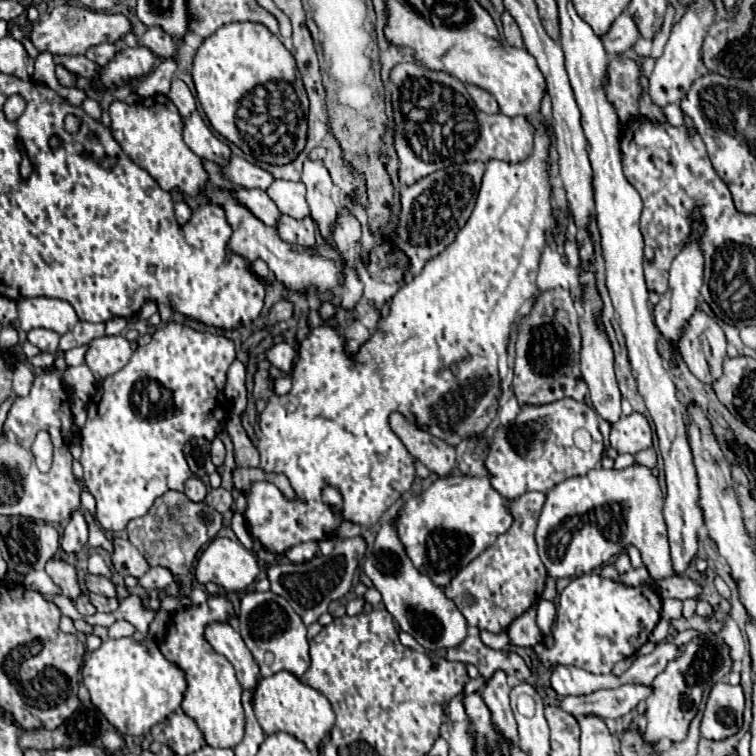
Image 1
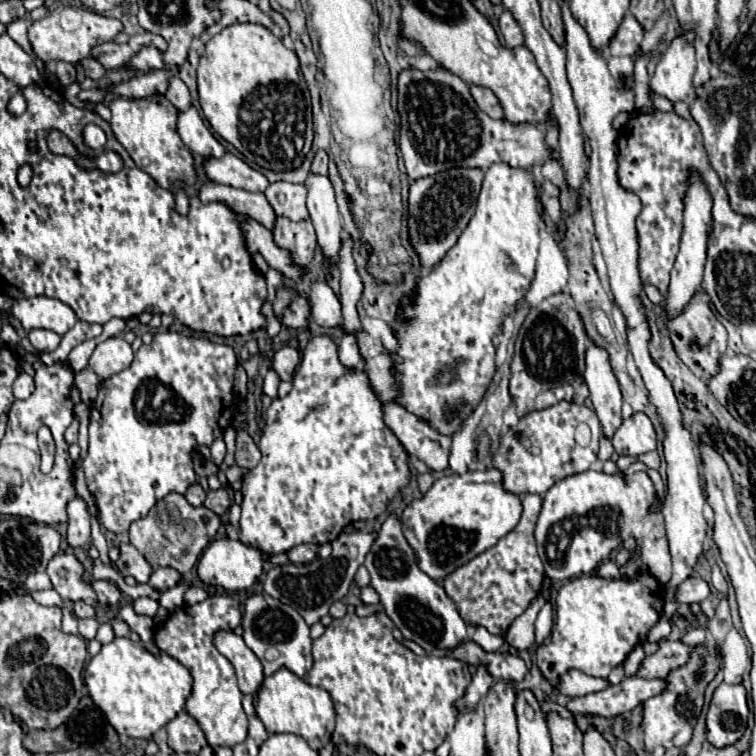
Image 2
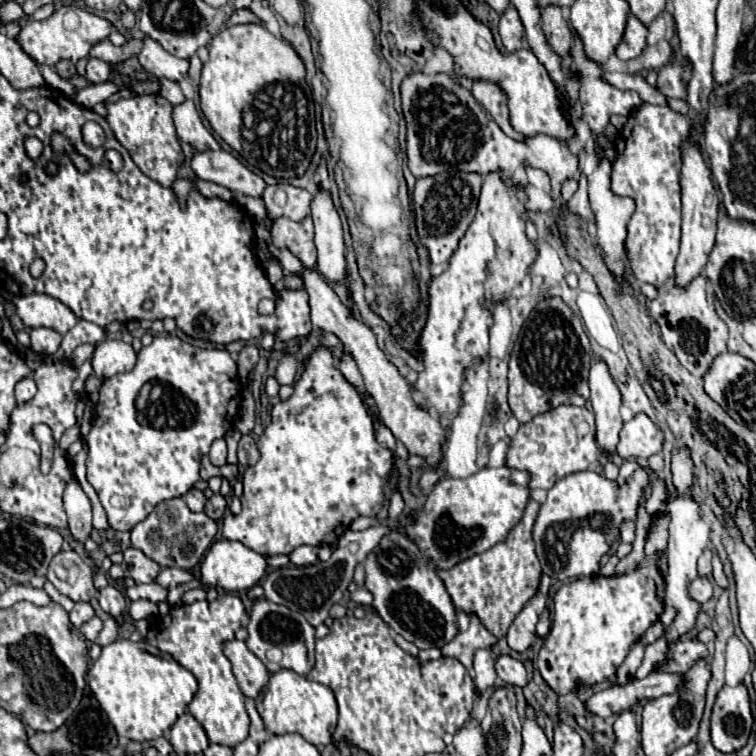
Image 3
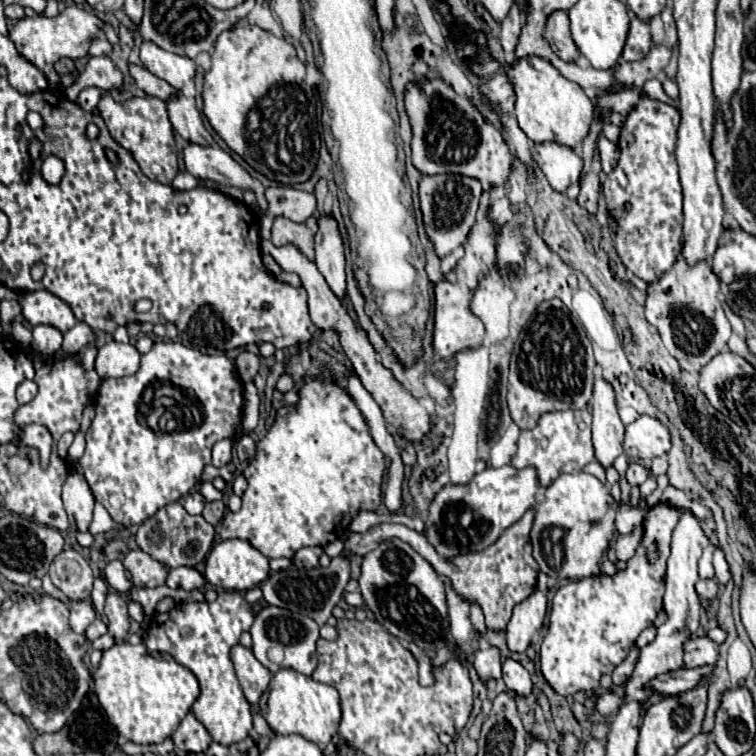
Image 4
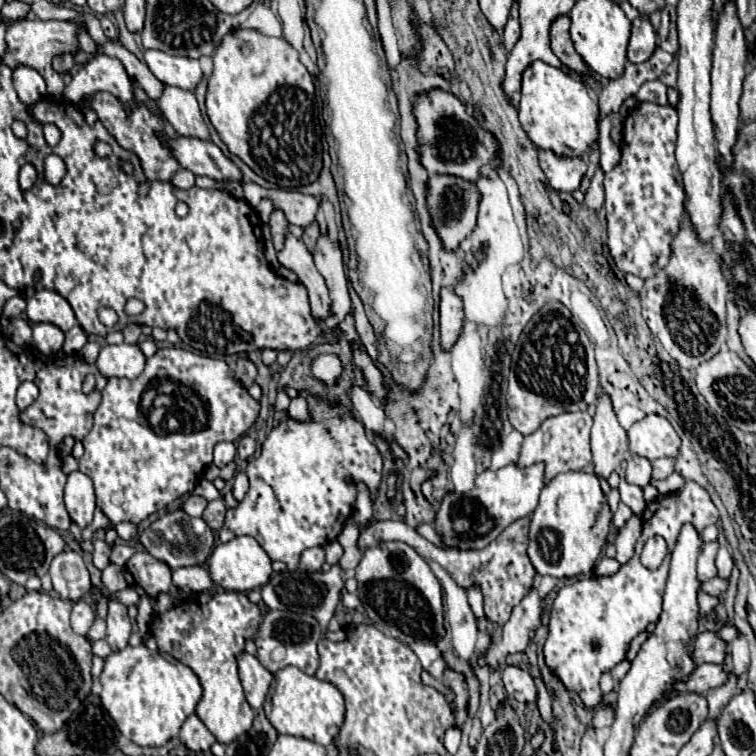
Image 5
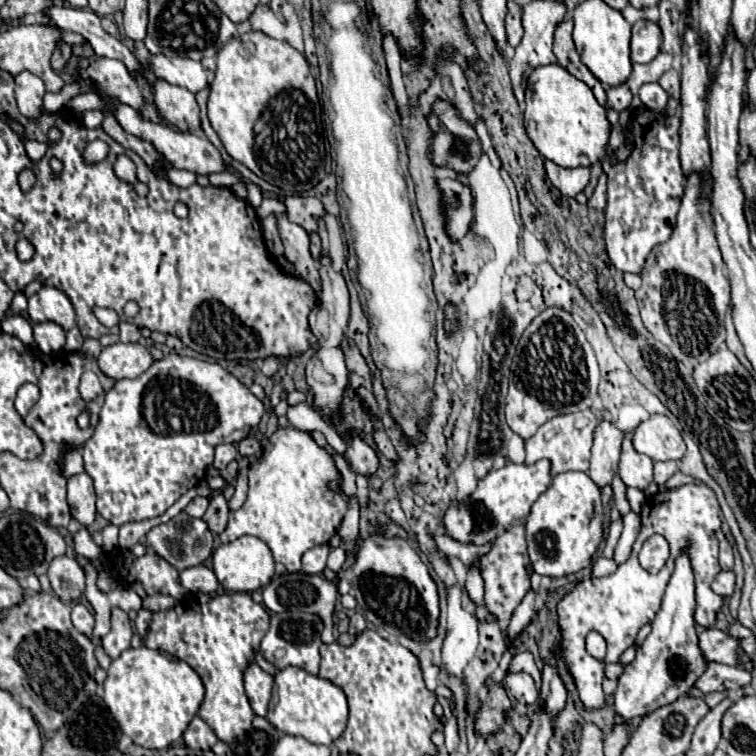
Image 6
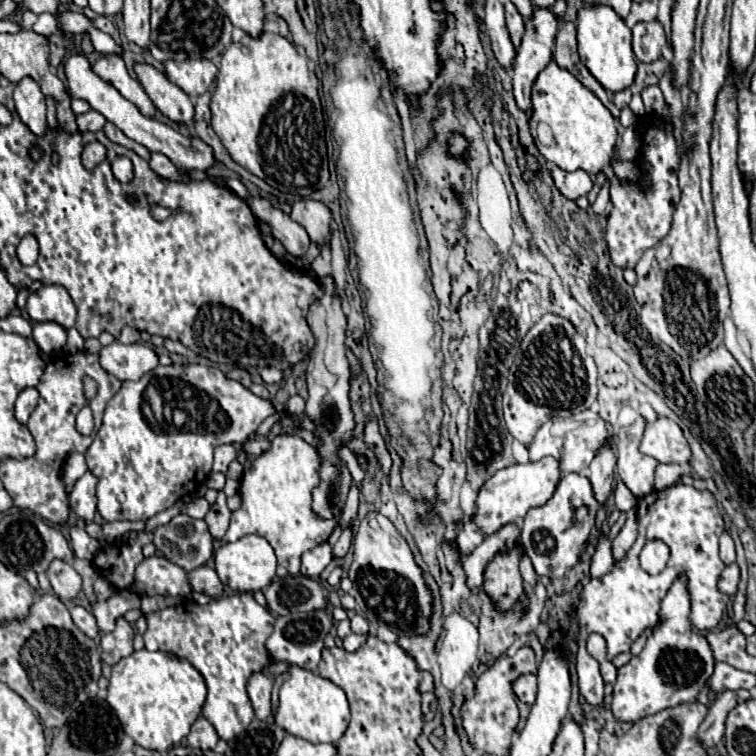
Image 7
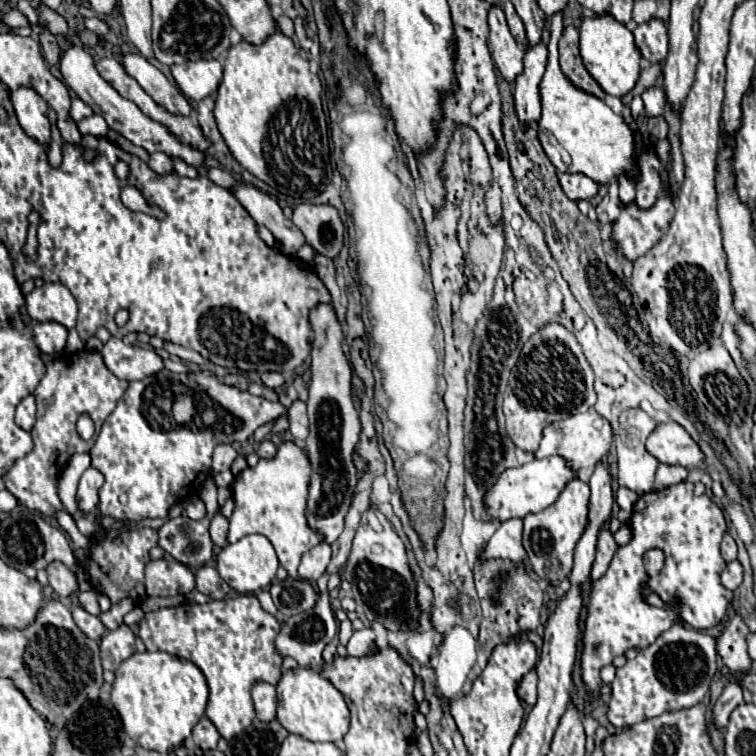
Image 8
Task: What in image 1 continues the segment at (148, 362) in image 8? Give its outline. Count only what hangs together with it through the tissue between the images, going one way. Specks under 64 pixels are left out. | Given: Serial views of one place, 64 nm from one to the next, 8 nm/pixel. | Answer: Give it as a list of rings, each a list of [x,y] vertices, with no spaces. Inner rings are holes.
[[[102,336],[90,342],[86,352],[86,364],[94,378],[102,382],[106,376],[122,370],[132,356],[130,342],[124,336]]]

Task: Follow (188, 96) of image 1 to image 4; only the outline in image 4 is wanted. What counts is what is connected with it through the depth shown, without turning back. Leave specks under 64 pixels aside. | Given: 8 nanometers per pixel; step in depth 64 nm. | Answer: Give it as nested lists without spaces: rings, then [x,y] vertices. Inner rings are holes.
[[[130,64],[130,76],[134,78],[136,86],[140,90],[144,90],[148,96],[154,96],[154,98],[160,98],[160,100],[166,100],[170,96],[176,94],[176,90],[166,84],[164,80],[160,80],[158,76],[150,74],[144,66],[138,66],[138,64]]]

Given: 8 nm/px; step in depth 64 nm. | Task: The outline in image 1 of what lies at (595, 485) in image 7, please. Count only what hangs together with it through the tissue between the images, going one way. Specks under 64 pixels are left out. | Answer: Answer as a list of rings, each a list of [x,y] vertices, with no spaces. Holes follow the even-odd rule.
[[[586,268],[580,272],[580,282],[588,284],[586,288],[586,294],[584,294],[584,316],[580,320],[580,330],[582,330],[582,378],[584,382],[588,384],[590,388],[590,400],[594,404],[594,410],[598,412],[598,416],[610,424],[618,422],[620,420],[620,390],[618,390],[618,384],[616,384],[616,376],[614,376],[614,354],[612,354],[612,346],[606,338],[606,334],[602,332],[602,328],[598,326],[596,322],[596,314],[600,312],[602,308],[602,302],[596,294],[596,288],[594,288],[594,276],[590,272],[586,272]]]

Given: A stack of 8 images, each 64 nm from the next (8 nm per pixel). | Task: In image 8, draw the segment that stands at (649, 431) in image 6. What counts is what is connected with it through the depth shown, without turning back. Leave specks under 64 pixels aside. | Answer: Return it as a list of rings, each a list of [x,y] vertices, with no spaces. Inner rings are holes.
[[[660,424],[650,434],[646,448],[662,464],[700,468],[704,462],[704,452],[680,424]]]

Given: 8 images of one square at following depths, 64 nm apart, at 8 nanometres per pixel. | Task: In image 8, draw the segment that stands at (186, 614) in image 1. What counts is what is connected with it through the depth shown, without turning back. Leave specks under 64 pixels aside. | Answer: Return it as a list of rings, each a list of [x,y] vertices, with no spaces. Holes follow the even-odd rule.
[[[242,594],[218,602],[184,602],[174,608],[148,612],[140,622],[138,636],[150,652],[162,650],[174,654],[194,662],[202,670],[210,688],[206,716],[218,732],[230,740],[246,730],[254,720],[254,702],[250,696],[252,686],[256,682],[270,682],[276,686],[282,678],[282,656],[278,656],[278,650],[274,648],[278,628],[280,622],[276,616],[266,612],[254,594]]]

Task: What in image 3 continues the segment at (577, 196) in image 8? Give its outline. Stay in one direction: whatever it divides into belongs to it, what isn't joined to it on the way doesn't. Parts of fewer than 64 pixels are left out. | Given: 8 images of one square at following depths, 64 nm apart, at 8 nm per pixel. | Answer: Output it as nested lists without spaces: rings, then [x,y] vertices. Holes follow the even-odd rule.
[[[410,74],[402,82],[402,110],[408,124],[408,168],[416,178],[450,170],[478,172],[480,176],[502,170],[504,180],[513,179],[528,191],[529,181],[524,166],[530,164],[550,176],[552,198],[559,201],[564,180],[580,174],[578,156],[572,154],[564,142],[544,134],[528,138],[524,144],[508,138],[500,126],[480,110],[480,104],[474,100],[470,90],[456,86],[446,74]],[[432,112],[438,116],[432,118]]]

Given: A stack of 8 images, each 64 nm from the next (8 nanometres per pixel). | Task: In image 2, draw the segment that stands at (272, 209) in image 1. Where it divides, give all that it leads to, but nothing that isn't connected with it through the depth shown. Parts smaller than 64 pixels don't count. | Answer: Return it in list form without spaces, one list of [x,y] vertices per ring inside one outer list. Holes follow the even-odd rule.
[[[204,184],[200,188],[200,198],[202,200],[218,200],[228,204],[234,212],[244,214],[256,222],[260,222],[262,226],[266,226],[268,230],[272,230],[274,226],[274,210],[268,204],[266,196],[262,192],[246,192],[246,190],[238,190],[238,188],[230,188],[230,186],[220,186],[220,184]]]

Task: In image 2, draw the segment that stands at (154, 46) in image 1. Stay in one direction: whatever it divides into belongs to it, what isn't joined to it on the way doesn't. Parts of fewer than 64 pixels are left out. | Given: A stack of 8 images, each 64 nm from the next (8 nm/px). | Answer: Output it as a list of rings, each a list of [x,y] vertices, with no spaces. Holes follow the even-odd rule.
[[[144,32],[138,36],[130,36],[126,44],[114,44],[114,42],[104,42],[92,48],[90,56],[96,58],[104,68],[120,68],[132,60],[144,46],[156,46],[160,52],[166,50],[166,42],[162,36]]]

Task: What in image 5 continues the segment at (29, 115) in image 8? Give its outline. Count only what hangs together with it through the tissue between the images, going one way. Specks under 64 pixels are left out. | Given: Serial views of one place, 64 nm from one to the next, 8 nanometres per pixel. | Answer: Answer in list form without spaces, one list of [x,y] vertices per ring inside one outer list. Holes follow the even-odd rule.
[[[20,66],[12,74],[14,74],[14,90],[22,100],[22,104],[26,104],[26,108],[32,108],[38,100],[46,96],[44,78],[36,70]]]

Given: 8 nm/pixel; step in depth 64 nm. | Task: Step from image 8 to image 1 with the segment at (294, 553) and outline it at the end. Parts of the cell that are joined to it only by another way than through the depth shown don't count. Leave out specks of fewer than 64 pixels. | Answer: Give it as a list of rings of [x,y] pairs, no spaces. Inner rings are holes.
[[[538,128],[536,130],[536,138],[534,138],[534,154],[518,164],[510,164],[510,162],[500,162],[500,160],[490,160],[486,164],[486,172],[482,178],[482,188],[478,192],[478,200],[474,206],[472,216],[468,218],[466,226],[456,234],[456,240],[442,252],[438,254],[434,260],[430,260],[424,270],[414,276],[408,284],[404,284],[394,296],[392,296],[392,306],[386,318],[380,320],[378,324],[378,332],[374,336],[370,336],[370,340],[360,348],[360,352],[352,358],[348,358],[344,354],[344,340],[340,338],[340,334],[330,328],[330,326],[320,326],[314,328],[306,340],[300,344],[298,348],[298,358],[294,362],[292,368],[292,390],[286,396],[276,396],[268,390],[268,372],[266,370],[258,370],[254,376],[254,396],[266,396],[268,404],[264,408],[264,412],[260,414],[260,430],[262,436],[258,440],[258,452],[260,452],[260,470],[264,470],[266,474],[284,474],[290,480],[290,486],[296,492],[296,500],[288,500],[278,488],[276,484],[268,482],[268,480],[260,480],[254,482],[246,494],[246,510],[244,510],[244,520],[246,520],[246,528],[248,534],[252,536],[252,540],[258,540],[268,552],[274,554],[284,554],[288,548],[292,548],[294,544],[300,542],[320,542],[326,538],[332,538],[338,524],[342,520],[350,520],[354,524],[360,526],[374,526],[380,516],[404,494],[410,490],[412,482],[414,482],[414,464],[412,464],[412,456],[408,454],[408,450],[404,448],[404,444],[400,442],[400,438],[390,430],[388,426],[388,416],[392,412],[400,412],[406,418],[410,418],[412,422],[418,422],[420,428],[426,428],[430,434],[436,434],[436,438],[450,442],[452,446],[456,446],[462,438],[466,436],[478,436],[486,430],[486,426],[490,424],[490,420],[496,414],[496,402],[500,396],[500,382],[498,382],[498,356],[502,352],[506,352],[506,340],[510,334],[510,326],[516,320],[516,314],[522,306],[524,300],[528,300],[530,296],[534,296],[536,292],[536,272],[538,272],[538,262],[540,262],[540,254],[546,246],[546,238],[548,238],[548,228],[554,224],[554,214],[552,214],[552,204],[550,204],[550,180],[548,180],[548,172],[546,172],[546,156],[548,156],[548,134],[546,128]],[[324,486],[332,486],[338,488],[338,492],[342,492],[342,500],[344,506],[340,512],[334,512],[330,506],[326,506],[322,502],[322,488]]]

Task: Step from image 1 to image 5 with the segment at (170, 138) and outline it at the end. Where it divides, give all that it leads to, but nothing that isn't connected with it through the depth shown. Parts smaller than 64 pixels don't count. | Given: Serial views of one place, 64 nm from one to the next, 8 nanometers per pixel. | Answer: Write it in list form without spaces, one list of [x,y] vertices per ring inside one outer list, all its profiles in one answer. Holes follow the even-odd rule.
[[[96,92],[90,96],[90,108],[98,114],[100,122],[104,124],[104,128],[116,138],[116,142],[126,148],[132,150],[144,168],[144,174],[148,180],[170,180],[172,174],[180,168],[178,162],[174,160],[174,156],[168,152],[168,148],[162,144],[162,140],[156,136],[158,132],[164,130],[162,118],[156,116],[154,112],[150,112],[146,106],[136,106],[132,112],[126,112],[124,106],[120,104],[120,100],[116,100],[114,96],[110,96],[108,92]]]

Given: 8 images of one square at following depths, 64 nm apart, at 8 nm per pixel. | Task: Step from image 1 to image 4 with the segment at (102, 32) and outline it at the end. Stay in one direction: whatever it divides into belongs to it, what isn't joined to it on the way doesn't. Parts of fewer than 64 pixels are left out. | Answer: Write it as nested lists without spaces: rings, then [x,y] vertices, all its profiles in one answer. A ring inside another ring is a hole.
[[[70,6],[64,12],[60,12],[54,18],[46,18],[46,16],[34,16],[34,18],[22,18],[18,20],[10,32],[8,38],[14,42],[14,46],[18,48],[18,54],[24,60],[30,60],[30,64],[34,64],[48,80],[50,88],[60,88],[60,76],[54,72],[54,62],[60,58],[82,58],[88,52],[88,44],[90,38],[94,38],[100,30],[100,20],[78,8],[78,6]]]

